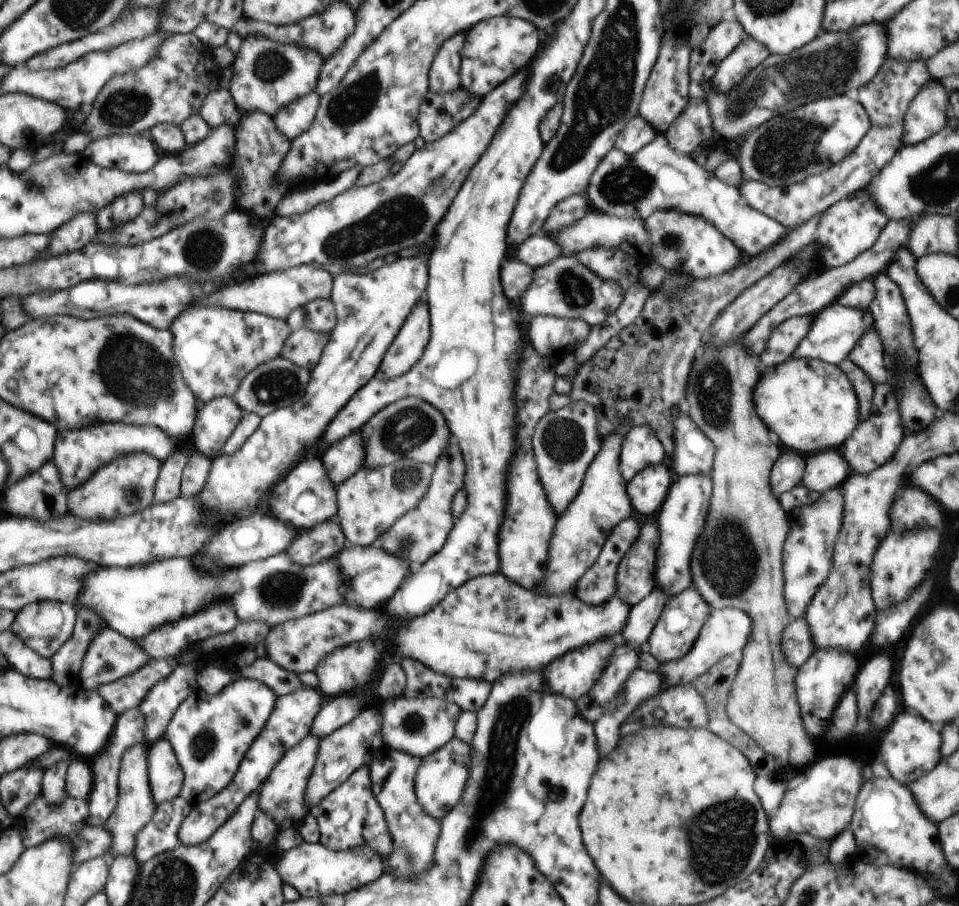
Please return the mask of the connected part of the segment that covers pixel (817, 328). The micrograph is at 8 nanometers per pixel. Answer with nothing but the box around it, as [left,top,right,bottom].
[790,302,875,365]

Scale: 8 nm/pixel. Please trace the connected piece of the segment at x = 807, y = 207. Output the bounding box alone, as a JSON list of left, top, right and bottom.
[738,59,932,230]

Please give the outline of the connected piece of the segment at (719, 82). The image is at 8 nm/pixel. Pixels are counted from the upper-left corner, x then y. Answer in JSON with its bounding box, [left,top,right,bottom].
[713,37,770,93]

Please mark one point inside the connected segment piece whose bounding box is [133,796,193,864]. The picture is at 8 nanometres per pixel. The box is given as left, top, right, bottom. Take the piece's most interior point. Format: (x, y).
(160, 834)

